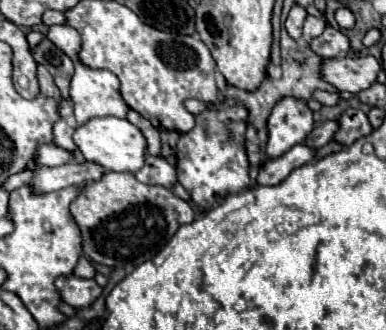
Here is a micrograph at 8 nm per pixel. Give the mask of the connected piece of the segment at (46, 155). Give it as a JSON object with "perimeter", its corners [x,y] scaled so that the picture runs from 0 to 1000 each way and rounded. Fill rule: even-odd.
{"perimeter":[[[114,442],[93,455],[93,497],[104,503],[161,503],[176,491],[192,491],[202,473],[202,448],[192,461],[171,461],[166,448],[145,448],[140,461],[114,461]]]}

